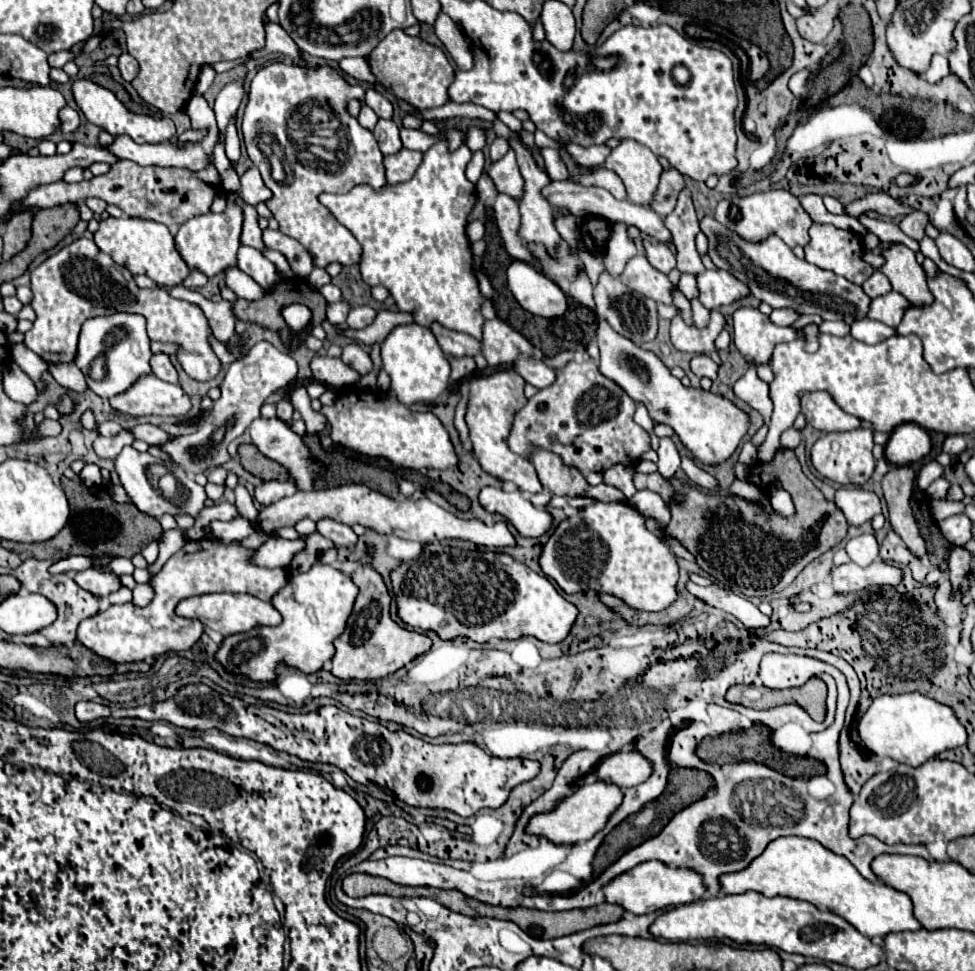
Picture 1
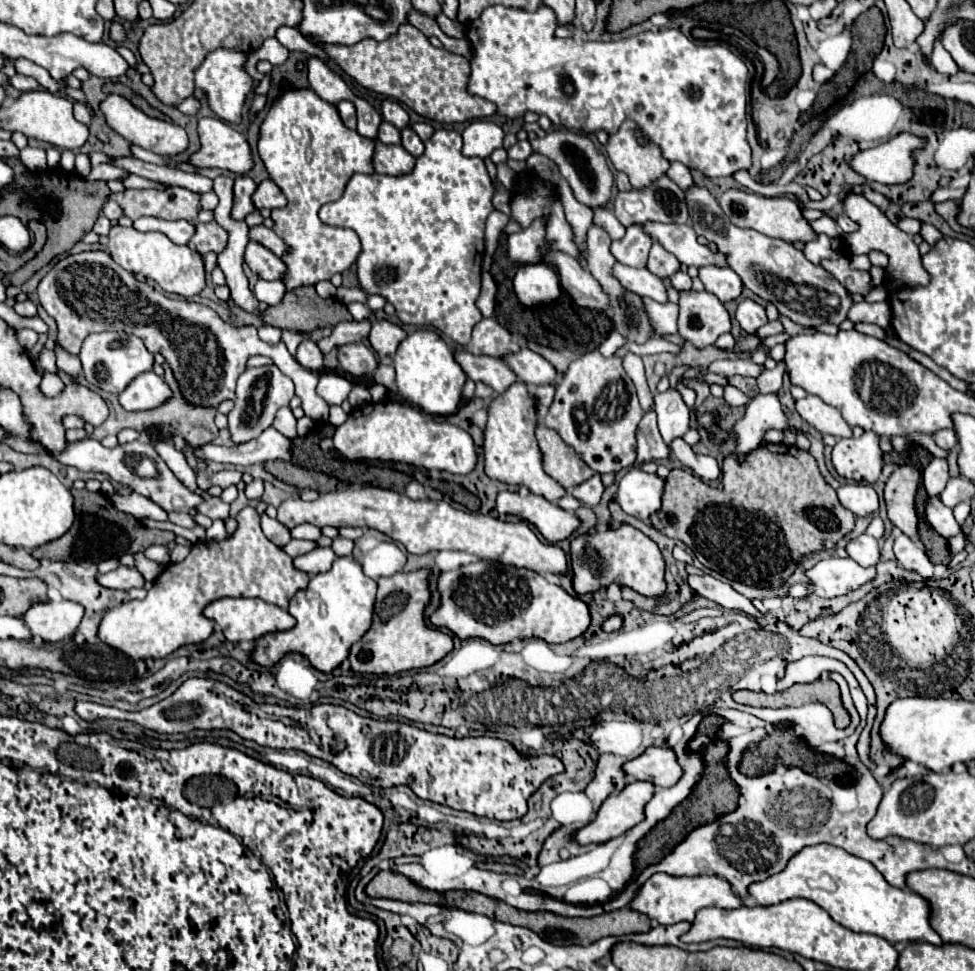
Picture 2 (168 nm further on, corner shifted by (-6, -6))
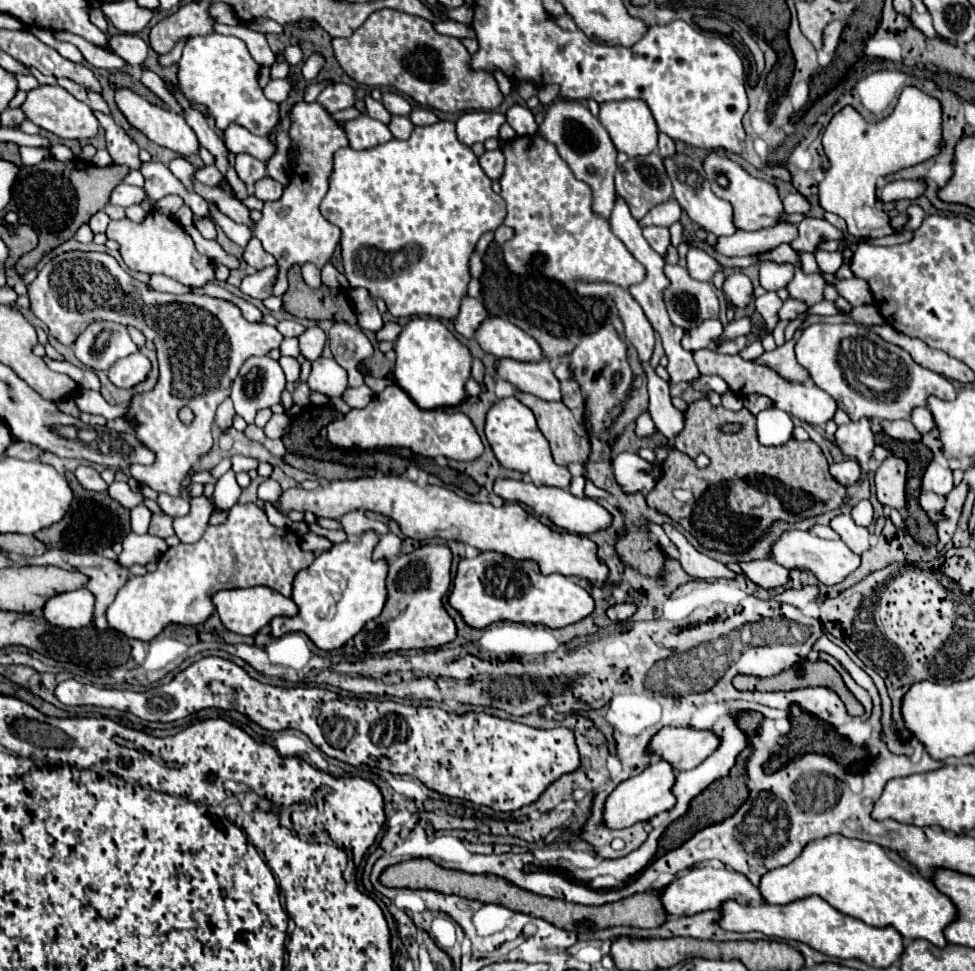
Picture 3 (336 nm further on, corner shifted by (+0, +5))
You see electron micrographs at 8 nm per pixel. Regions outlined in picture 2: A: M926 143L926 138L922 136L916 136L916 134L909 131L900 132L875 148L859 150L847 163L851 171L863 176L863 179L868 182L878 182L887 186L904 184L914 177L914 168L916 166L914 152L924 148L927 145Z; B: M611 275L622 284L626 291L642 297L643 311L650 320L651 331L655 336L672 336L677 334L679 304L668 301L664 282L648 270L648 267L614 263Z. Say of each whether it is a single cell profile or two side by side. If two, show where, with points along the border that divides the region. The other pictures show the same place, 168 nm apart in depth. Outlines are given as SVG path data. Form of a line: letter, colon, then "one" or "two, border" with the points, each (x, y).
A: one
B: two, border (642, 297), (651, 297), (660, 302), (667, 301)

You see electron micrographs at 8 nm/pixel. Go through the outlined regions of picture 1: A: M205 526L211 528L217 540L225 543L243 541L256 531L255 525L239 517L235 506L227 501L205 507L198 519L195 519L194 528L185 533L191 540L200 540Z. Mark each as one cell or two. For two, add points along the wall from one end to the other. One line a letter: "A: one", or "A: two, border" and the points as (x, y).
A: two, border (238, 517), (236, 516), (231, 520), (213, 520), (209, 525)

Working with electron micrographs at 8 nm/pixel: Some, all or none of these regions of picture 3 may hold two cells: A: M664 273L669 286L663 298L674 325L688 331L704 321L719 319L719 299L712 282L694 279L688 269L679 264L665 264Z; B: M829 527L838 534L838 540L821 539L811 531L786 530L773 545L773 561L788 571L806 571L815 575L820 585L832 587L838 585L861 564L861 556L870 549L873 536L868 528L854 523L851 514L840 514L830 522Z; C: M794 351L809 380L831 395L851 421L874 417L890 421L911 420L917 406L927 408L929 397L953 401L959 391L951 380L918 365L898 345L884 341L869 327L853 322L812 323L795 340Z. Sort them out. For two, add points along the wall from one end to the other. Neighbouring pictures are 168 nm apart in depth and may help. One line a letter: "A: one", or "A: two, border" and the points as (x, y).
A: one
B: two, border (839, 537), (852, 552), (860, 556)
C: one

